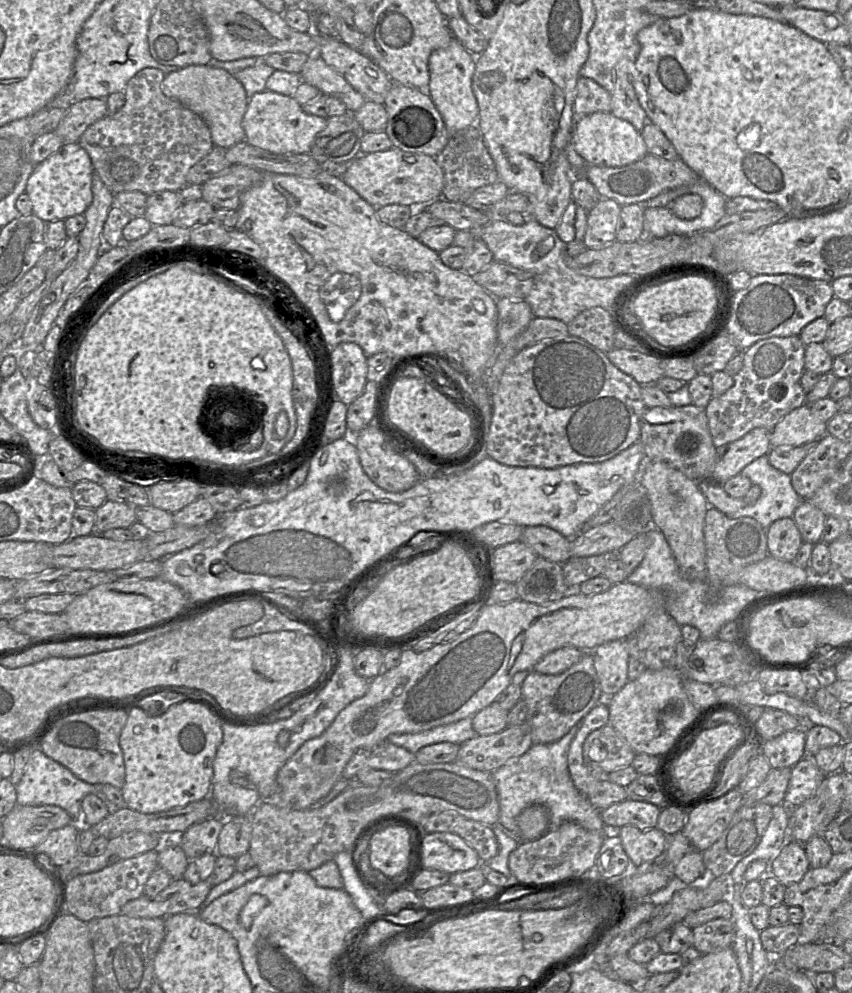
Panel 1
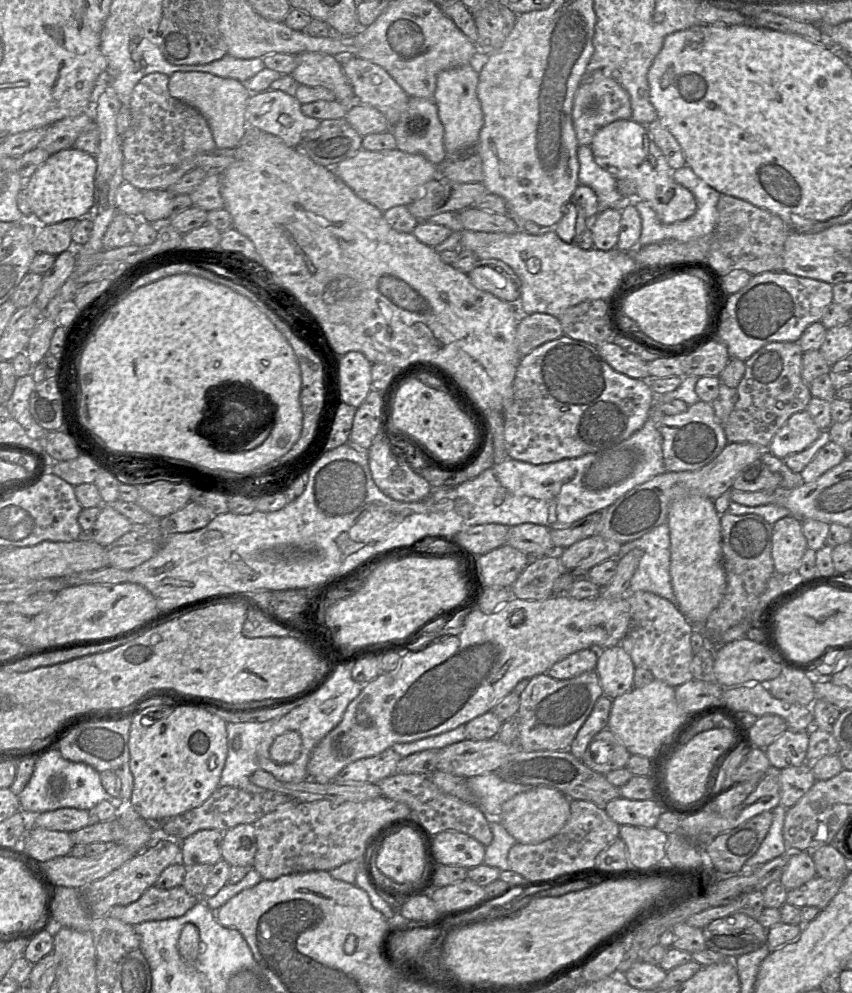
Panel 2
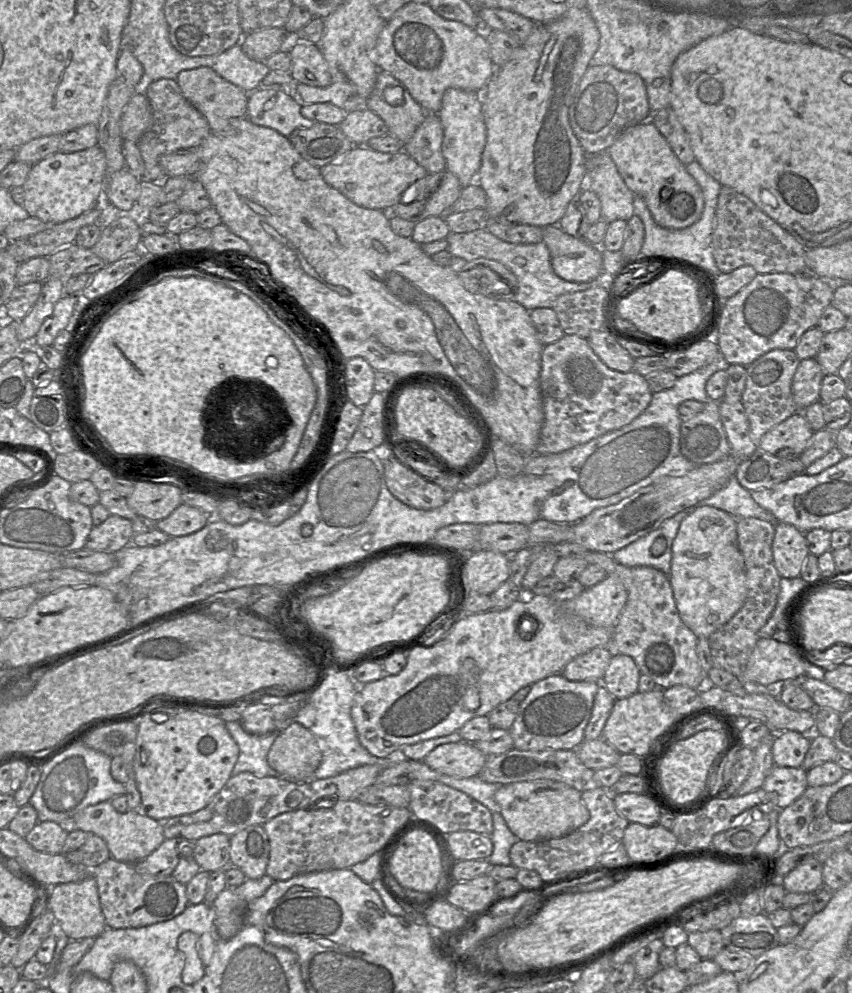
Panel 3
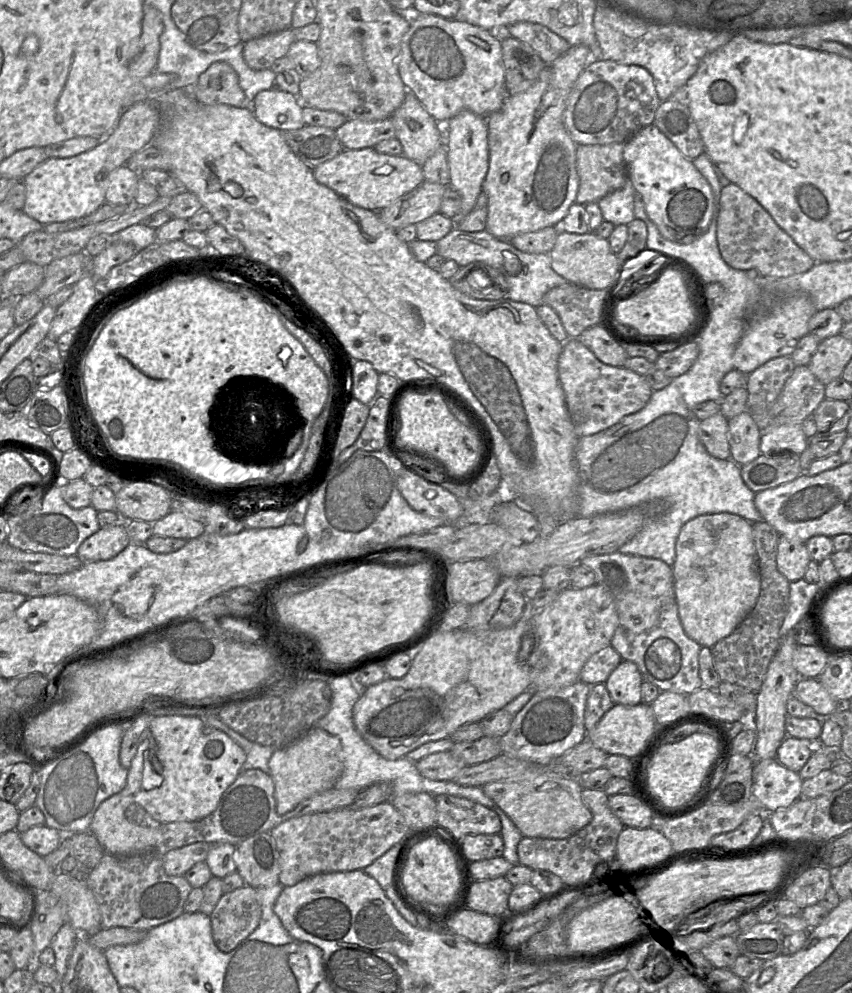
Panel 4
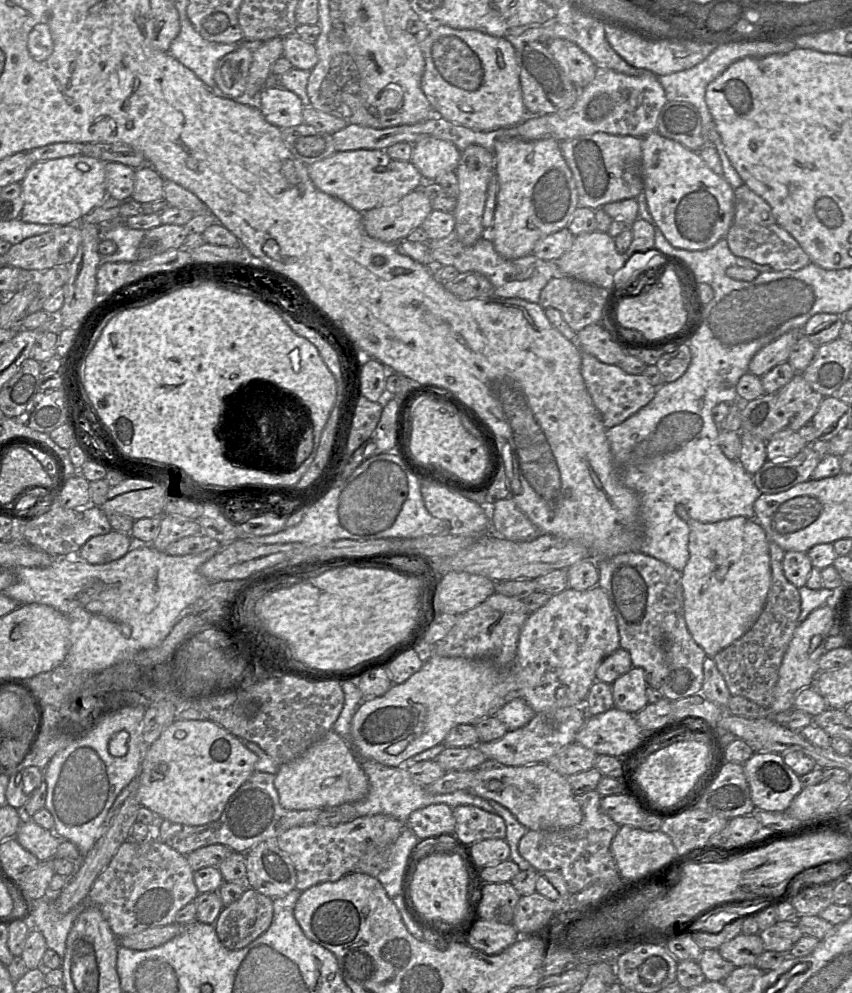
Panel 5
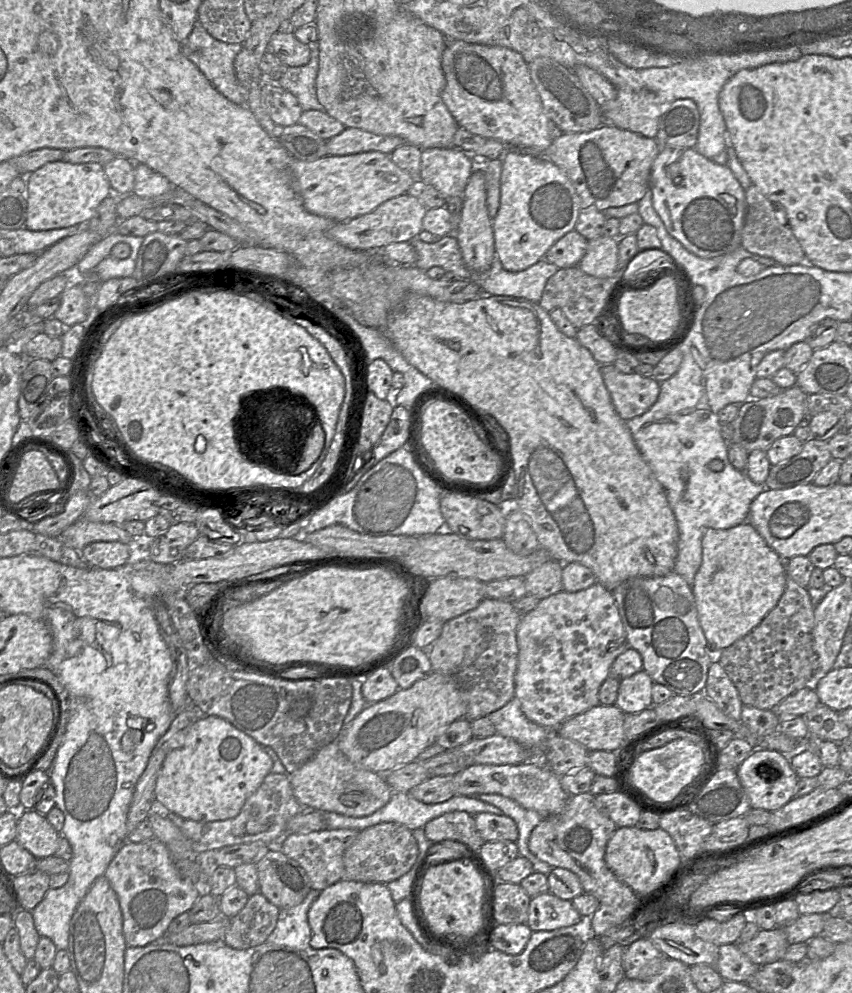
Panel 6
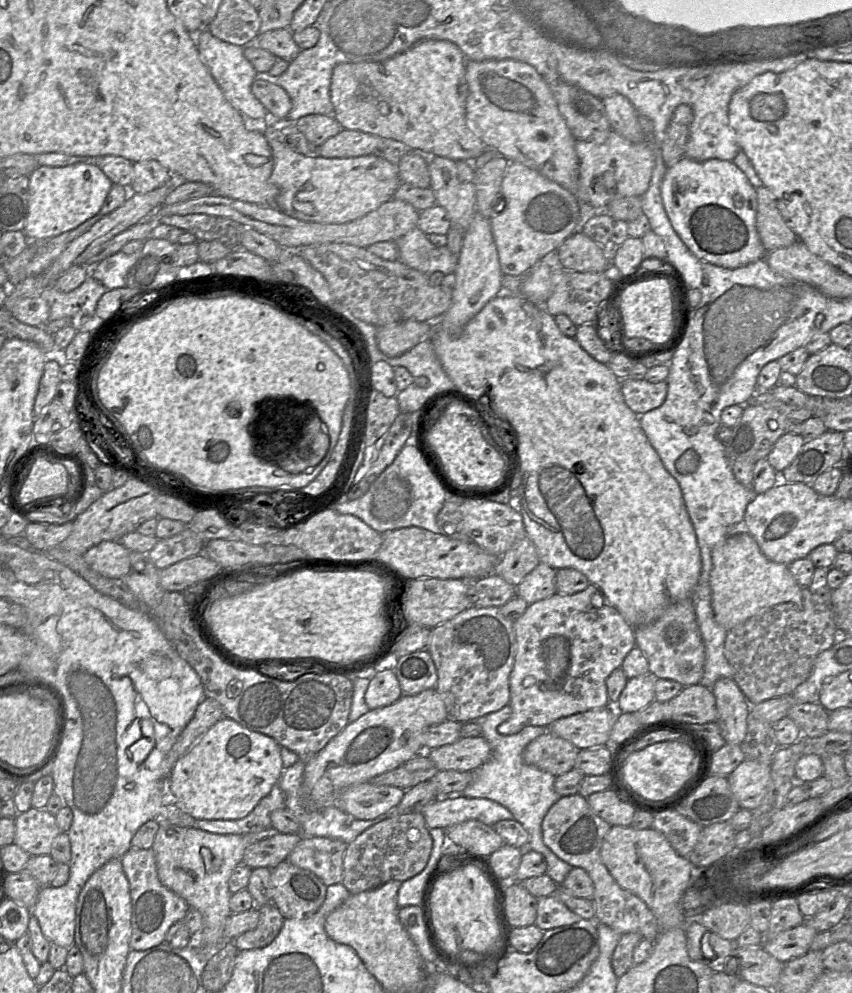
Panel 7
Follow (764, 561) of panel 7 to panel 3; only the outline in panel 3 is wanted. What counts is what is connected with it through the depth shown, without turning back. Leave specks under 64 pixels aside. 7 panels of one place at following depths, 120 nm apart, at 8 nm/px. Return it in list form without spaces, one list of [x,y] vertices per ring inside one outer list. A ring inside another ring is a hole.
[[[697,505],[682,520],[673,541],[669,580],[681,620],[697,637],[708,639],[745,602],[746,571],[738,547],[737,520],[726,511]]]

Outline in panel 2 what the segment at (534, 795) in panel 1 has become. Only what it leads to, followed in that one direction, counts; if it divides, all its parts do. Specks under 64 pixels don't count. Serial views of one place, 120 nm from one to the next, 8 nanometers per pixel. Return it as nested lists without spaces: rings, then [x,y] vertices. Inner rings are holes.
[[[495,773],[469,777],[466,783],[476,800],[476,805],[484,812],[490,823],[492,818],[499,818],[502,805],[506,801],[535,787],[504,781]]]

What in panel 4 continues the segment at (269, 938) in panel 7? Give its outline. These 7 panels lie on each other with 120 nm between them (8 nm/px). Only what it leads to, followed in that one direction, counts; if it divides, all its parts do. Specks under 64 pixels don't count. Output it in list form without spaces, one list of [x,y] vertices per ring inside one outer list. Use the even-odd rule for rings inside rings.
[[[244,886],[223,894],[210,915],[212,937],[223,952],[231,952],[258,926],[261,901],[255,888]]]

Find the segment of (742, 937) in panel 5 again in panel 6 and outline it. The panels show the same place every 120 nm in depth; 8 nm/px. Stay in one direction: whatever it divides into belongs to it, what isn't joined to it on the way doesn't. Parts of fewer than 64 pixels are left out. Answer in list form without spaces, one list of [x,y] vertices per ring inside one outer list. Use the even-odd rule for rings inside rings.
[[[781,927],[772,930],[760,929],[753,939],[737,943],[739,950],[757,966],[783,959],[789,945]]]

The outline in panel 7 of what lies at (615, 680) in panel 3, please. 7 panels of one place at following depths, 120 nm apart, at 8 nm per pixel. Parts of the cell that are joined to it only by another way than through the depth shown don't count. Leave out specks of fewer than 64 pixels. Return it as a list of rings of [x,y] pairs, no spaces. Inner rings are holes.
[[[651,673],[628,679],[615,705],[617,712],[638,712],[654,701],[656,679]]]

